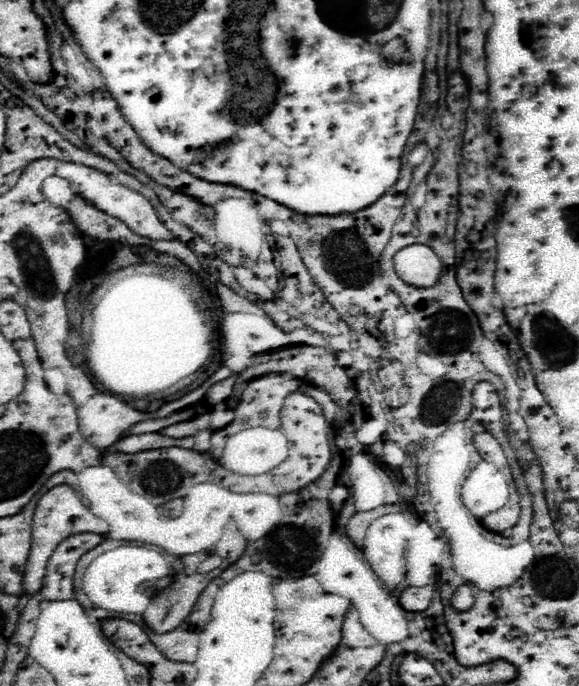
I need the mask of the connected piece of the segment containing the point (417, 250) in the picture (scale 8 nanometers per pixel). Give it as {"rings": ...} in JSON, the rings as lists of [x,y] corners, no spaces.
{"rings":[[[412,244],[396,252],[394,270],[406,284],[416,288],[430,288],[442,272],[440,258],[426,244]]]}

